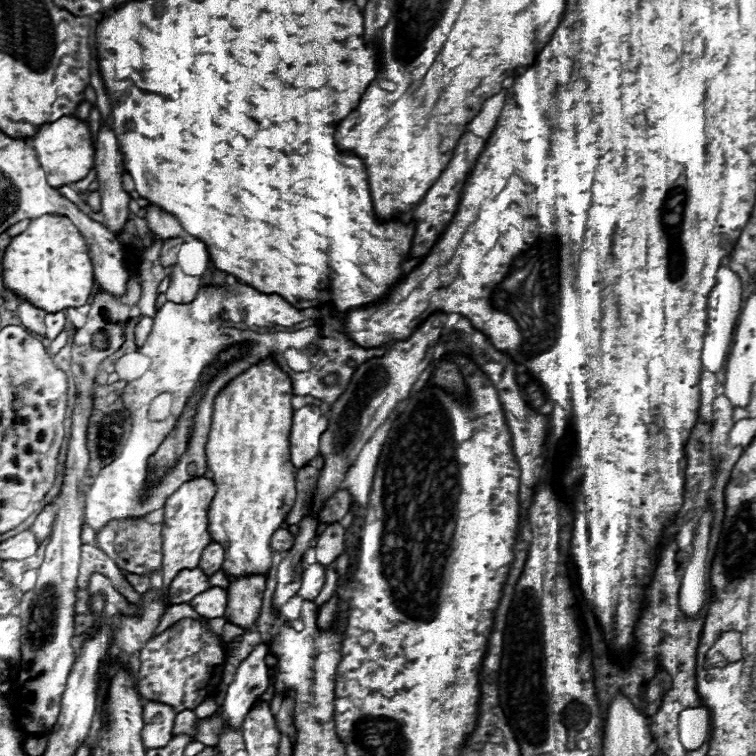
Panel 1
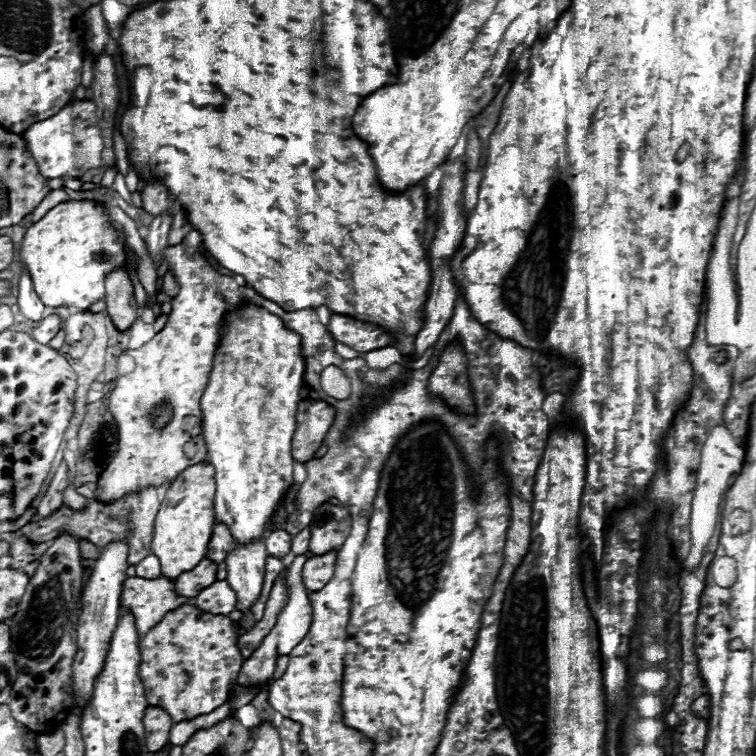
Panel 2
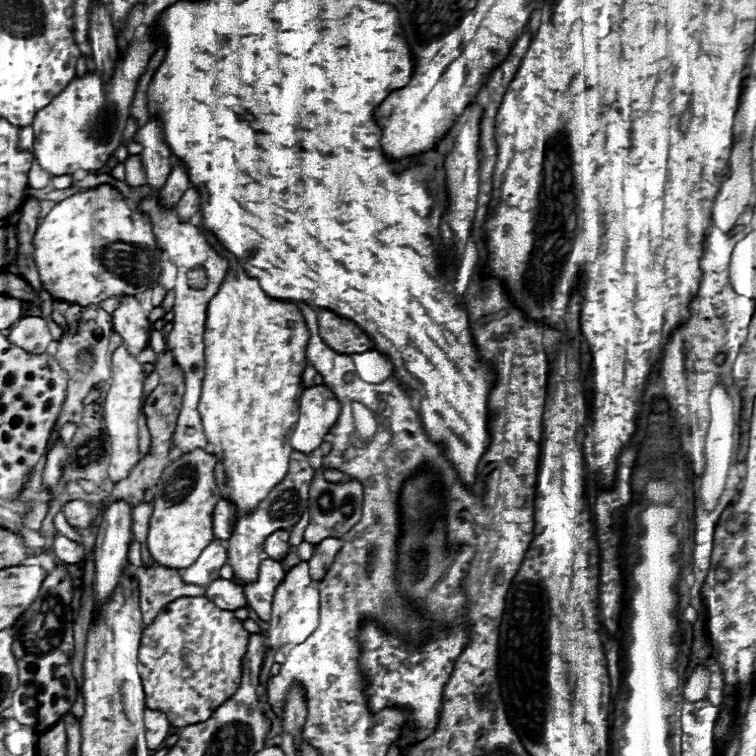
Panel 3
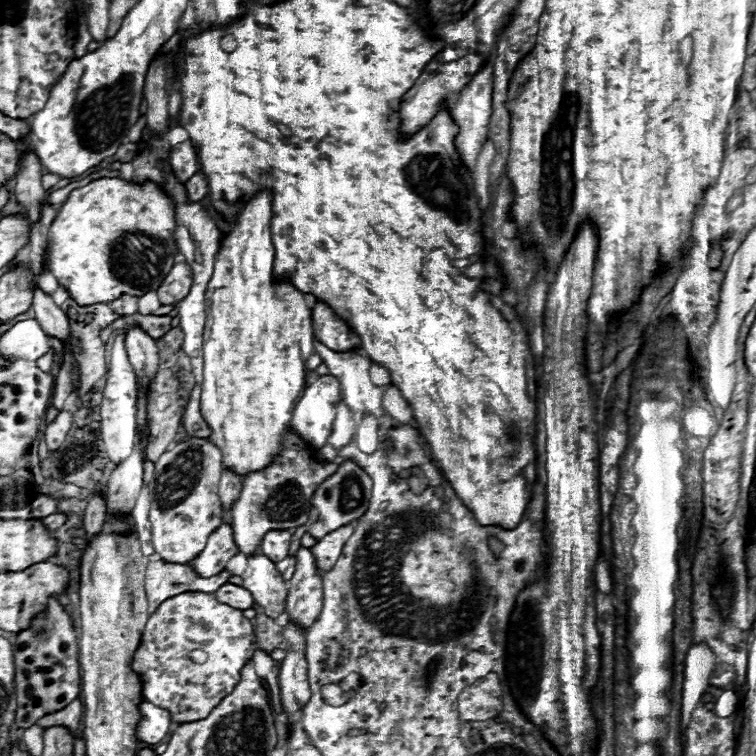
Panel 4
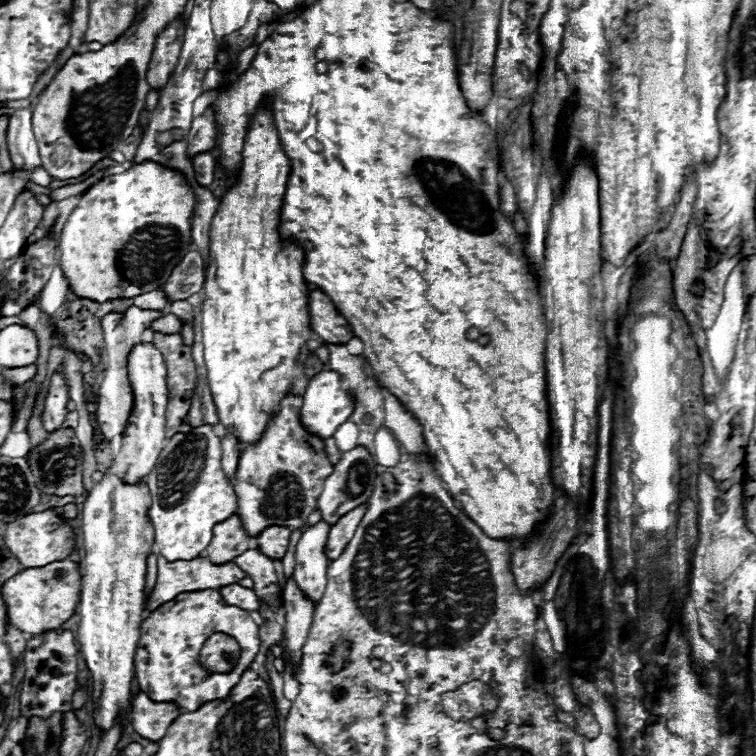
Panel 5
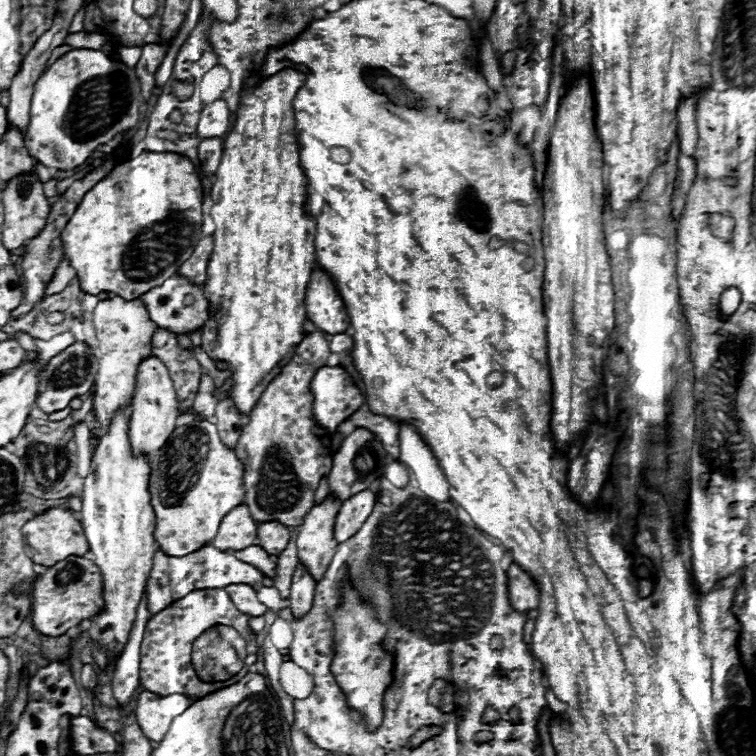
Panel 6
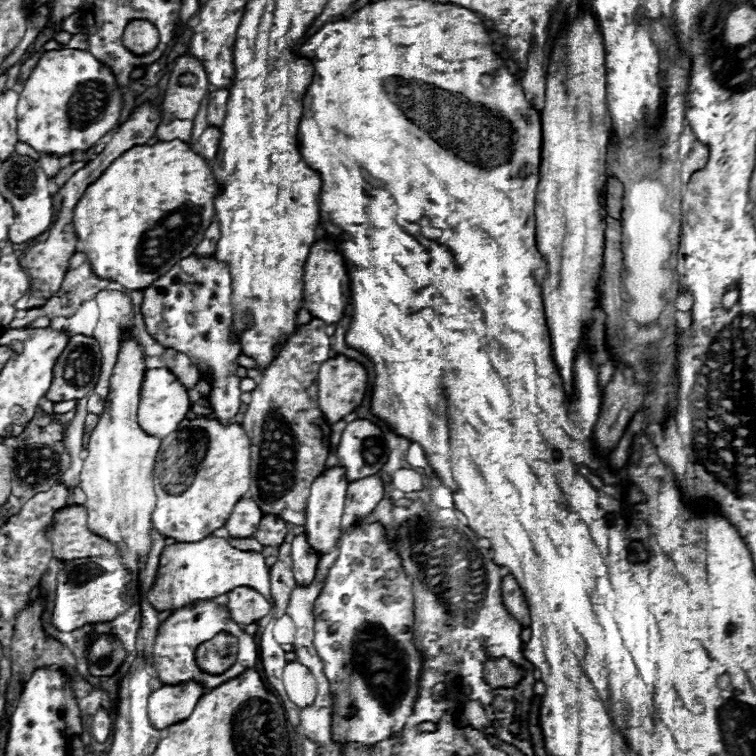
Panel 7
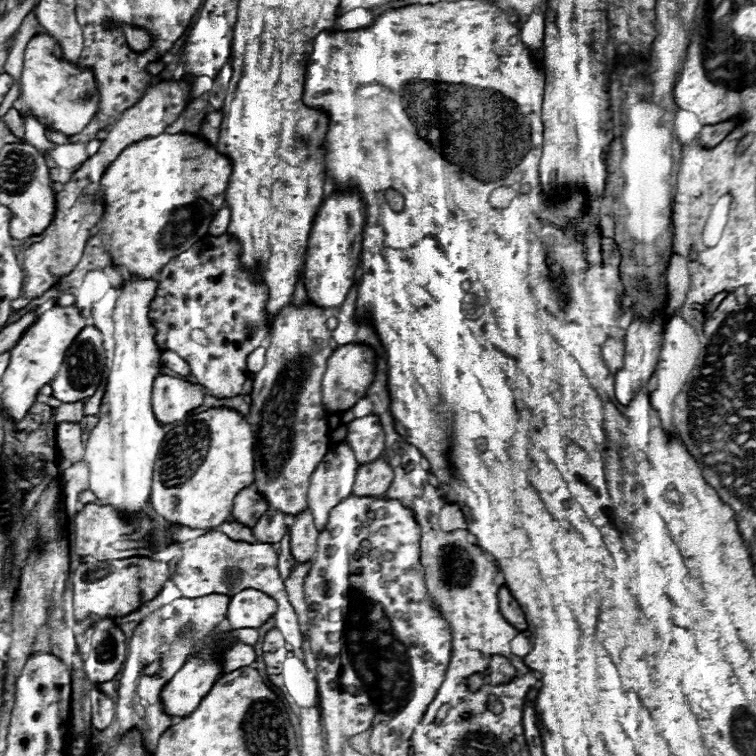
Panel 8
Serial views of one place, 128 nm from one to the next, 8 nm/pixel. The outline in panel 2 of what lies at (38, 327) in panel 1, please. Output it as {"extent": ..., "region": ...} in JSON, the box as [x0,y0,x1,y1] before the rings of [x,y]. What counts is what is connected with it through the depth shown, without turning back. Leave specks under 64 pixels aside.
{"extent":[18,270,50,322],"region":[[[26,270],[22,272],[20,282],[18,282],[18,308],[20,308],[22,316],[26,316],[32,322],[40,322],[44,316],[50,314],[50,310],[36,296],[32,280],[30,280]]]}

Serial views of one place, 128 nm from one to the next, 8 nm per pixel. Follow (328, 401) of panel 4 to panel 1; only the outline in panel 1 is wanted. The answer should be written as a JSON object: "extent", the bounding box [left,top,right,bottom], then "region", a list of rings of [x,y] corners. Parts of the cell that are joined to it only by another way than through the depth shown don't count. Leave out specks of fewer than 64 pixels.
{"extent":[290,406,328,468],"region":[[[304,406],[294,412],[290,430],[290,462],[296,468],[306,466],[318,454],[320,434],[328,428],[328,420],[320,414],[318,406]]]}

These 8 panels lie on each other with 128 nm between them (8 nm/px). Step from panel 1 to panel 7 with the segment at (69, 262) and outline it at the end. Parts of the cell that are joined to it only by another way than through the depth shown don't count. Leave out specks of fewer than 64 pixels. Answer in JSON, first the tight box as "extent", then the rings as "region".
{"extent":[72,140,218,292],"region":[[[172,140],[152,146],[134,146],[116,158],[108,170],[88,186],[74,208],[72,226],[82,242],[82,252],[86,254],[92,272],[98,278],[118,282],[126,292],[144,290],[156,282],[156,278],[164,276],[180,258],[194,254],[196,246],[204,238],[206,228],[214,222],[216,192],[218,186],[208,162],[200,158],[188,144]]]}

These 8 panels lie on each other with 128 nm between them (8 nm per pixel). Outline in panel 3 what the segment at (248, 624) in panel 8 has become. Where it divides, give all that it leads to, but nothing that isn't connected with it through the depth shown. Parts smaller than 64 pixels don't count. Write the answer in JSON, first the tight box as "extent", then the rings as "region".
{"extent":[204,578,246,610],"region":[[[224,578],[208,584],[208,590],[204,592],[204,596],[214,606],[220,606],[220,610],[238,610],[238,608],[246,606],[244,588],[232,580],[224,580]]]}

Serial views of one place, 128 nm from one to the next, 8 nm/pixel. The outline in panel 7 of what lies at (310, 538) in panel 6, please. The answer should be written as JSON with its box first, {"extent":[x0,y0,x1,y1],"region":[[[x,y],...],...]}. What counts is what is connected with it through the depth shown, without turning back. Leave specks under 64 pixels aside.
{"extent":[304,466,346,556],"region":[[[334,466],[330,470],[326,470],[322,476],[318,476],[312,482],[310,488],[310,496],[308,496],[308,504],[306,504],[306,524],[304,524],[304,532],[308,538],[308,544],[312,546],[312,550],[316,550],[316,554],[324,556],[328,554],[338,538],[340,538],[340,520],[342,520],[342,512],[344,512],[344,500],[346,500],[346,476],[344,476],[344,468]]]}

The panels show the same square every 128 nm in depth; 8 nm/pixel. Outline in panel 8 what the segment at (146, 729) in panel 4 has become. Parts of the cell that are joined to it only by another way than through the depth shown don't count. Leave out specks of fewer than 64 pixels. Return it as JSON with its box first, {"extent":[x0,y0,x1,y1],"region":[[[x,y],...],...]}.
{"extent":[160,650,220,718],"region":[[[210,650],[202,652],[202,658],[190,658],[164,686],[160,700],[166,714],[172,718],[184,718],[196,710],[208,690],[220,676],[220,664],[210,660]]]}

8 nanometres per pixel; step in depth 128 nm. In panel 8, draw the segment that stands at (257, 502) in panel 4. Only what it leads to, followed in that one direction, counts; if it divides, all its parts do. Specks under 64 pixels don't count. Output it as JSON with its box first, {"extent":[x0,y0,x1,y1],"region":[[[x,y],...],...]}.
{"extent":[248,302,334,514],"region":[[[308,302],[302,308],[294,308],[288,304],[280,316],[276,318],[272,332],[270,332],[270,346],[266,348],[266,362],[264,368],[254,376],[252,386],[252,404],[250,404],[250,416],[248,424],[252,426],[254,434],[254,454],[256,454],[256,474],[254,474],[254,486],[268,498],[270,510],[284,510],[284,514],[300,514],[308,508],[306,504],[306,492],[308,492],[308,480],[310,474],[316,470],[316,466],[324,460],[324,456],[330,450],[330,426],[328,426],[328,414],[322,406],[322,392],[320,382],[326,370],[326,360],[334,350],[334,340],[330,336],[330,330],[326,328],[326,310],[320,306],[314,306]]]}

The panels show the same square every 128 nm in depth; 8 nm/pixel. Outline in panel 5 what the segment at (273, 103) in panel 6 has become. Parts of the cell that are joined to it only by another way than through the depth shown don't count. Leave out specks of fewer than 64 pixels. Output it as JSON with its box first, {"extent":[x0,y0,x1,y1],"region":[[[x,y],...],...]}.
{"extent":[202,106,312,446],"region":[[[262,106],[254,116],[254,122],[244,142],[244,166],[238,182],[228,188],[210,230],[210,262],[206,270],[206,282],[202,288],[202,340],[204,340],[204,364],[208,372],[208,388],[216,406],[218,422],[230,428],[240,446],[256,444],[272,414],[280,412],[280,402],[286,394],[304,394],[308,378],[302,372],[302,362],[296,360],[300,350],[312,336],[308,298],[310,286],[304,282],[302,264],[304,254],[294,242],[282,242],[278,234],[280,210],[284,190],[290,172],[290,160],[280,148],[278,132],[270,106]]]}

